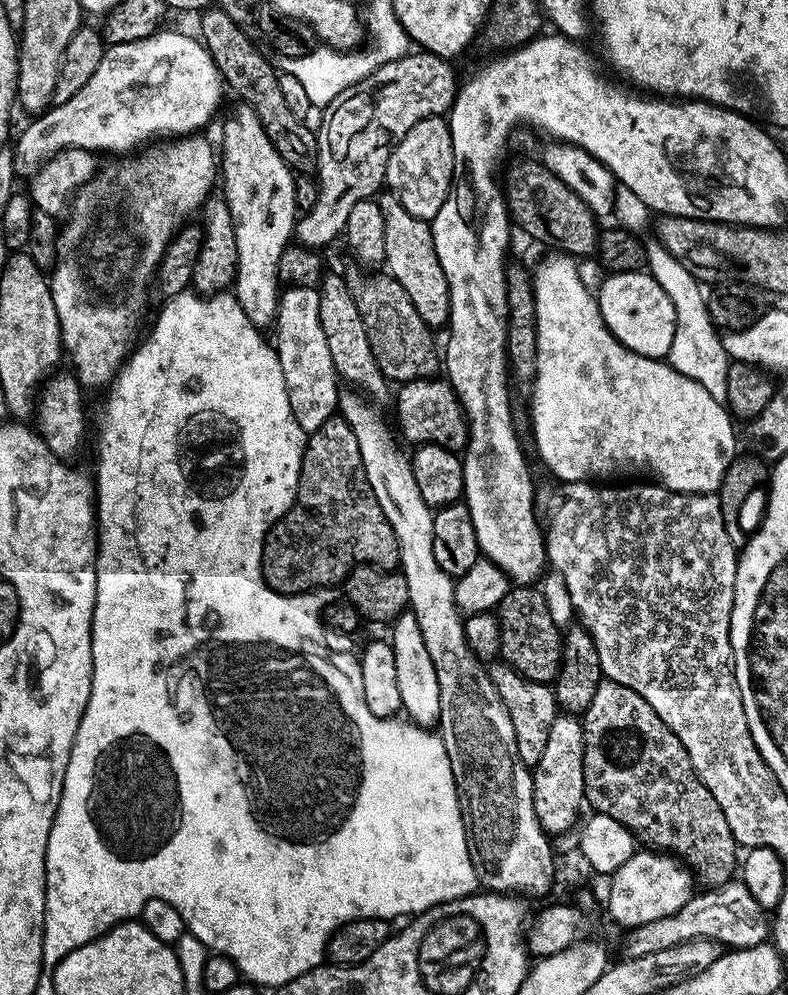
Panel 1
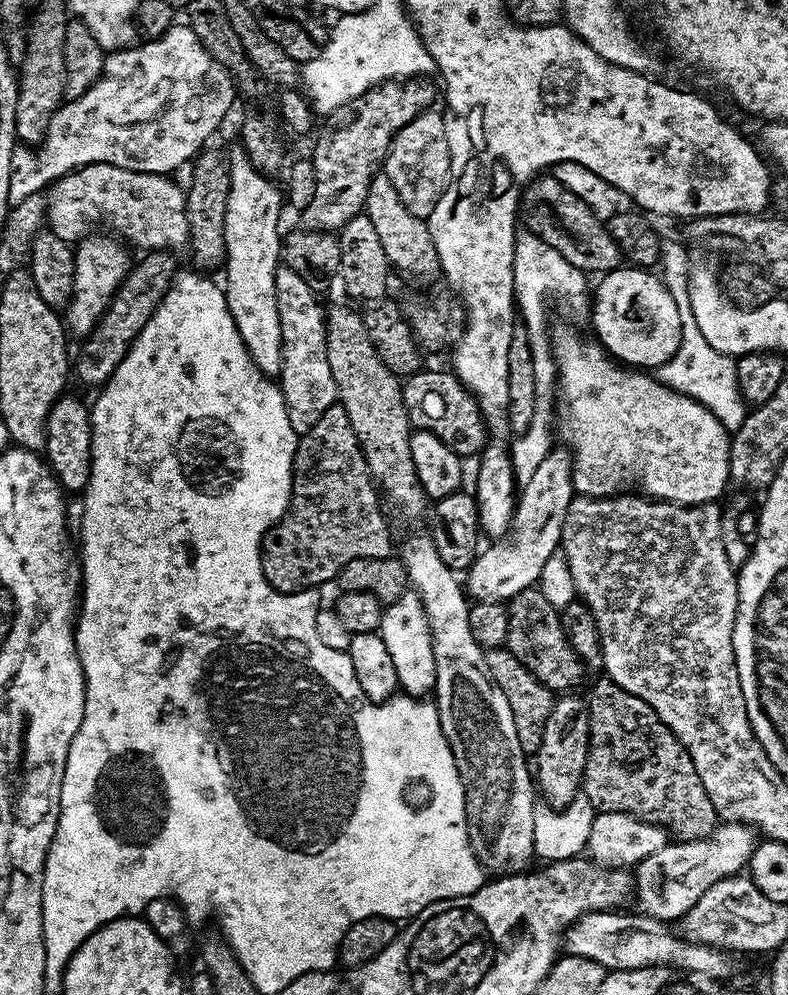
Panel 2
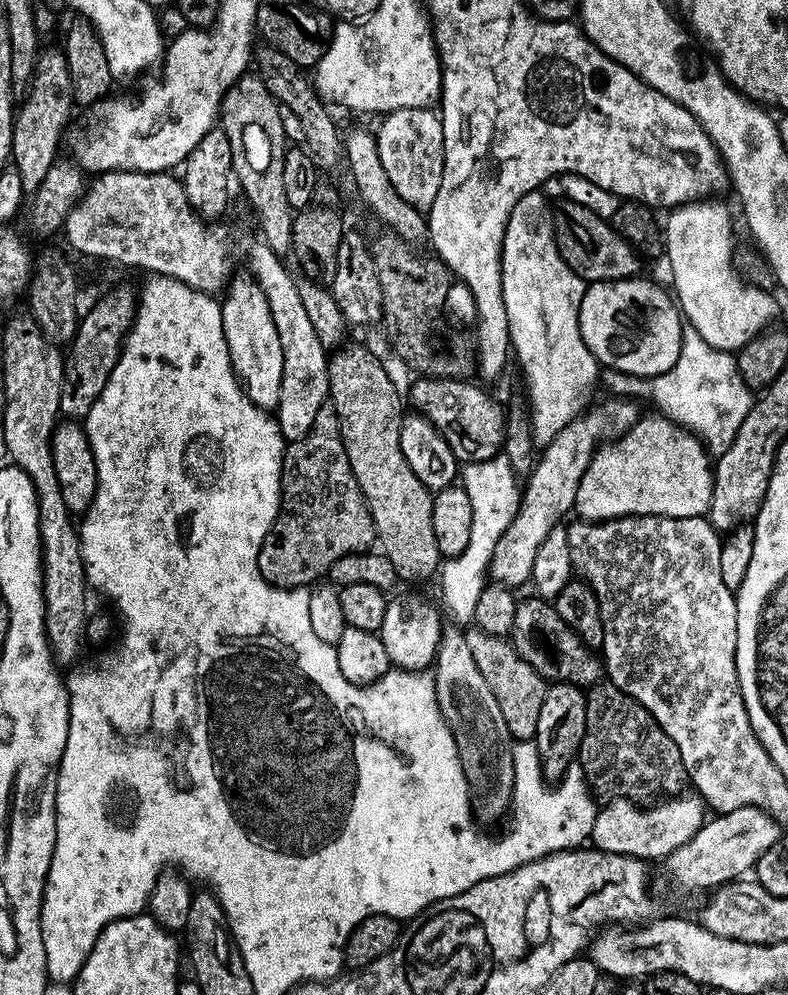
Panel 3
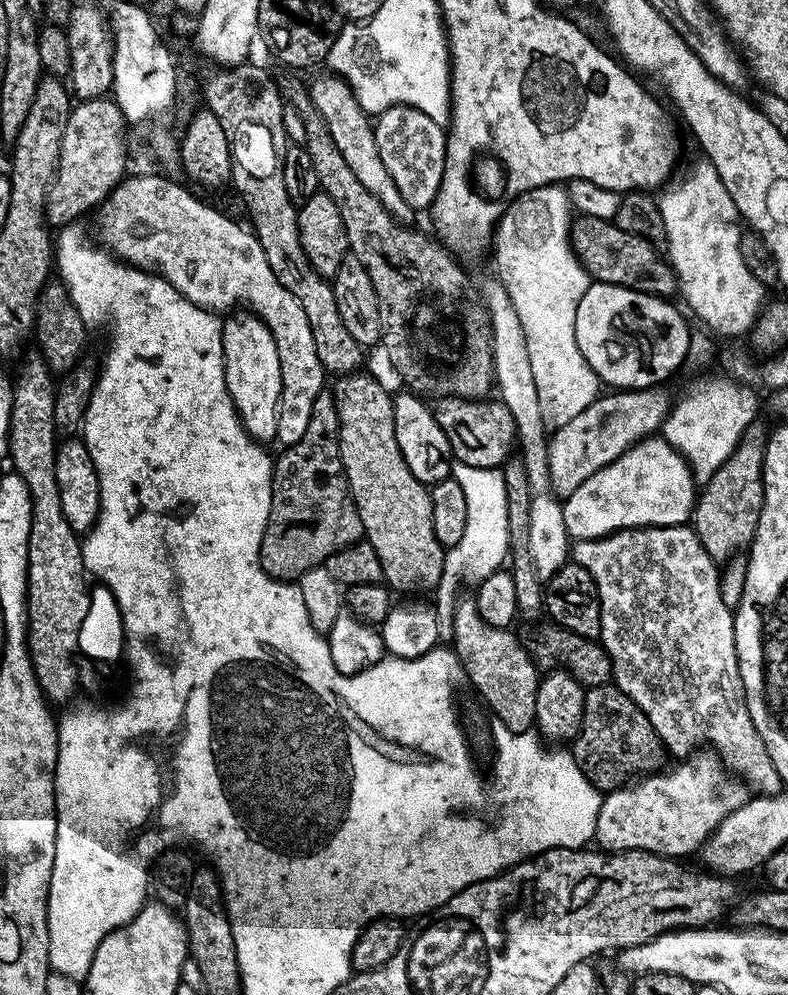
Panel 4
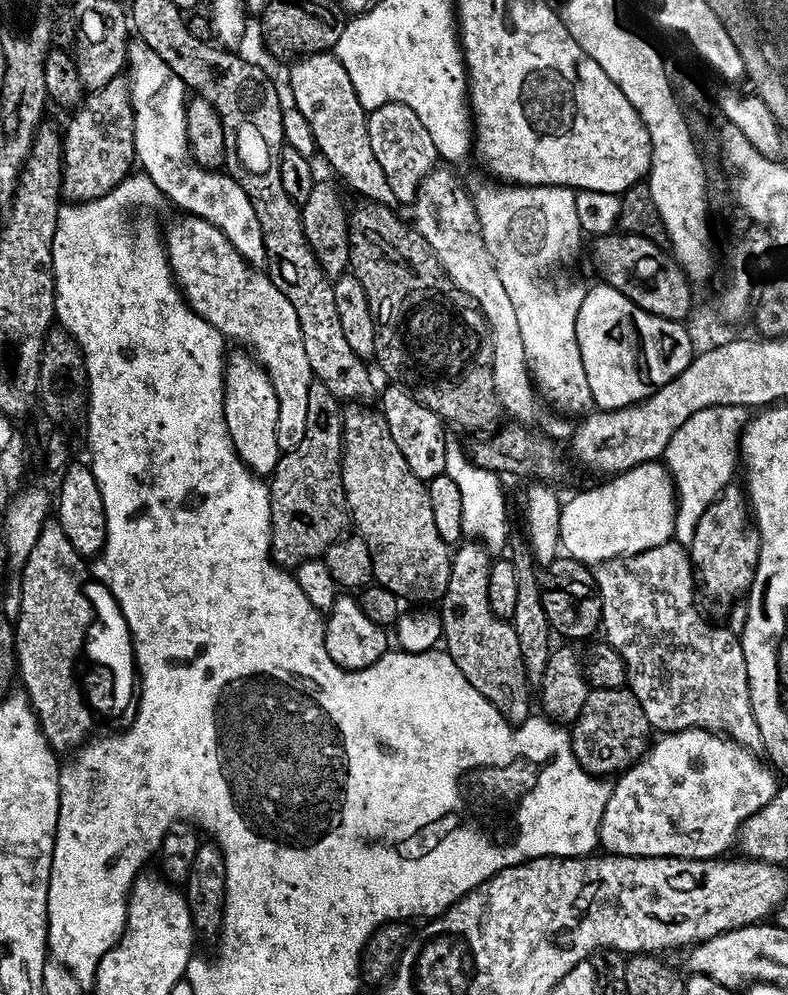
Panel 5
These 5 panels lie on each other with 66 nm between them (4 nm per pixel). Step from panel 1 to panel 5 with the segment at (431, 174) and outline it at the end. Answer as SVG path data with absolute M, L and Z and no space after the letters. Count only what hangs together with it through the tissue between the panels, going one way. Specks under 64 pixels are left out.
M383 104L371 109L368 112L368 129L374 158L378 158L382 171L386 174L386 182L390 182L390 190L394 190L396 204L412 206L419 194L421 182L438 164L430 130L422 126L422 118L418 118L418 114L414 114L414 110L405 104Z

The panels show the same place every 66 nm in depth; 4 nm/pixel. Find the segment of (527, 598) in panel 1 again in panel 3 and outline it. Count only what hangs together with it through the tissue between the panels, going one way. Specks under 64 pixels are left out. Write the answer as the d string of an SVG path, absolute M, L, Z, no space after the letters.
M536 594L530 595L529 600L521 599L514 610L514 626L510 637L512 645L518 654L546 682L567 682L575 688L589 689L605 679L604 661L593 649L588 648L570 630L562 618L558 618L555 603L541 599Z

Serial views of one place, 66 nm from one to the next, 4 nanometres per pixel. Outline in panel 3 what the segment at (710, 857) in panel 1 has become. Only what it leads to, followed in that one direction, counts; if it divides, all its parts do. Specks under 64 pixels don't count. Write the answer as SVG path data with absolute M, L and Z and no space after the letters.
M610 682L596 684L587 689L586 695L586 734L582 738L578 767L588 781L589 789L601 801L623 798L633 802L648 802L651 796L671 798L685 791L688 772L684 768L682 754L666 734L661 721L653 718L633 696L628 696Z

